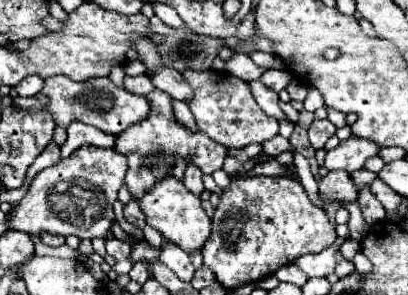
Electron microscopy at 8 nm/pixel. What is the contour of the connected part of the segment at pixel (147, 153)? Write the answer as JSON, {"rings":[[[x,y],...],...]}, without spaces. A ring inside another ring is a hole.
{"rings":[[[152,90],[146,98],[152,102],[150,118],[124,130],[124,134],[120,134],[120,138],[116,138],[116,146],[114,146],[116,152],[124,154],[128,160],[126,186],[136,200],[140,198],[140,194],[144,194],[144,190],[148,190],[148,186],[152,186],[152,182],[158,182],[160,178],[164,178],[164,174],[172,172],[176,156],[180,156],[184,160],[188,160],[188,158],[194,160],[194,164],[204,174],[212,174],[214,170],[222,168],[224,158],[226,158],[226,148],[202,132],[190,132],[190,130],[178,126],[174,122],[172,98],[168,98],[168,94],[164,94],[160,90]]]}

